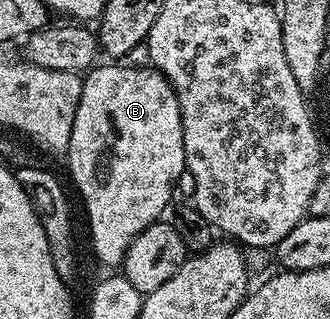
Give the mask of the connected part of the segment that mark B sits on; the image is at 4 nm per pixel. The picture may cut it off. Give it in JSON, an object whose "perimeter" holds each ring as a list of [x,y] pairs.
{"perimeter":[[[123,62],[103,63],[82,77],[81,102],[73,118],[73,134],[69,138],[65,159],[71,167],[71,180],[87,207],[91,244],[95,247],[96,258],[103,264],[119,266],[133,238],[156,223],[162,217],[159,215],[166,210],[171,191],[179,175],[185,172],[185,146],[181,106],[171,83],[150,66],[132,68]]]}

